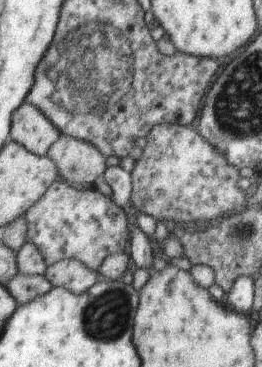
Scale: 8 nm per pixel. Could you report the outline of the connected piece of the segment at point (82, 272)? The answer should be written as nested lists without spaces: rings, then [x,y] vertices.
[[[65,259],[48,266],[46,277],[53,286],[68,288],[75,294],[86,293],[99,280],[97,271],[91,270],[84,262],[77,259]]]

